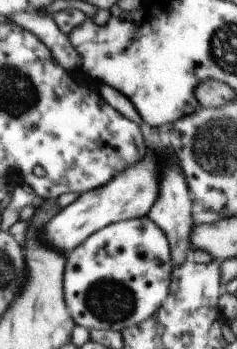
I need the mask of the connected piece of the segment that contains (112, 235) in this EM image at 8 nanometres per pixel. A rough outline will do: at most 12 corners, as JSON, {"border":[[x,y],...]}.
{"border":[[146,217],[65,258],[73,324],[136,326],[169,294],[172,249]]}

